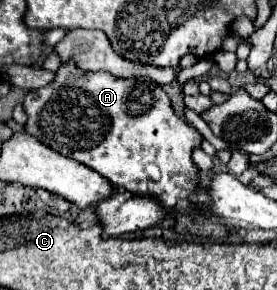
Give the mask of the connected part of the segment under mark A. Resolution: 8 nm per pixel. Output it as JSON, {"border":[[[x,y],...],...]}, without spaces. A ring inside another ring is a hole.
{"border":[[[66,61],[56,71],[52,83],[26,95],[24,111],[28,113],[26,133],[38,137],[54,151],[98,171],[114,187],[136,195],[156,195],[168,209],[174,209],[180,199],[196,191],[198,169],[192,161],[192,149],[200,145],[202,135],[174,113],[168,95],[152,79],[120,79],[102,71],[82,71],[74,61]]]}

